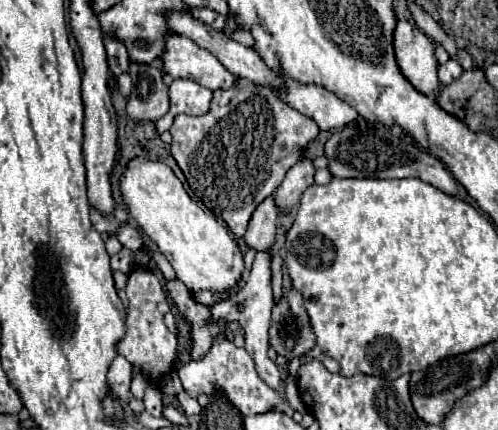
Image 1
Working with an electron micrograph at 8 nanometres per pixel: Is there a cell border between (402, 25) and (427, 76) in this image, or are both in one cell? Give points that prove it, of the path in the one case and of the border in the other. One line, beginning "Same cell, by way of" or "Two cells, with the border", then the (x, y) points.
Same cell, by way of (411, 66)

